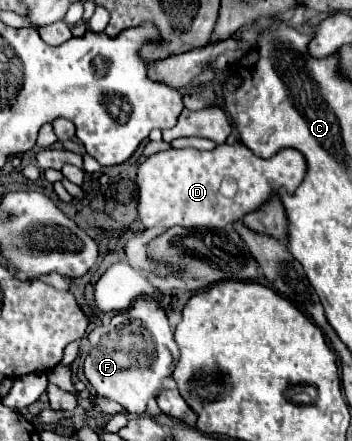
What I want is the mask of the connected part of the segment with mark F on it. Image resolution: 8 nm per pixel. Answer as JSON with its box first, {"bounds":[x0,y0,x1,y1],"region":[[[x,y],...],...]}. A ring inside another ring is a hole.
{"bounds":[85,301,179,415],"region":[[[135,301],[135,305],[123,313],[117,313],[109,325],[99,325],[87,335],[91,351],[85,357],[85,377],[95,389],[97,397],[119,403],[127,415],[141,415],[147,403],[163,391],[163,379],[171,377],[179,349],[173,341],[173,333],[165,311],[157,301]]]}

